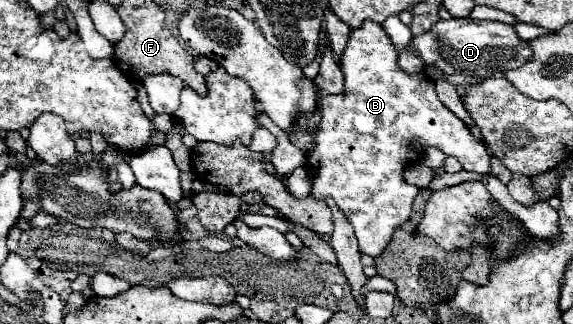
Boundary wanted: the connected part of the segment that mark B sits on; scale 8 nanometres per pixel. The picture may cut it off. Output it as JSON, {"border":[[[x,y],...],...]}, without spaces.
{"border":[[[365,20],[361,28],[351,30],[347,46],[339,58],[339,68],[345,76],[345,92],[337,96],[325,94],[321,100],[321,126],[315,132],[315,144],[309,154],[309,174],[313,178],[313,196],[317,200],[335,200],[339,210],[355,228],[355,236],[359,240],[361,254],[377,258],[389,246],[393,232],[409,220],[413,200],[419,192],[417,186],[407,184],[404,171],[409,162],[418,158],[418,148],[435,148],[447,156],[456,157],[463,169],[482,175],[490,172],[491,155],[481,140],[475,136],[471,128],[457,118],[435,94],[433,82],[427,74],[405,74],[397,66],[397,50],[381,24],[373,20]]]}

